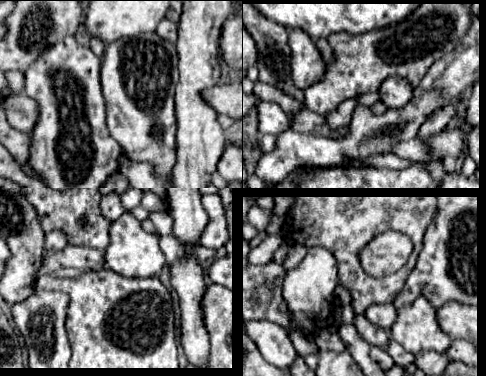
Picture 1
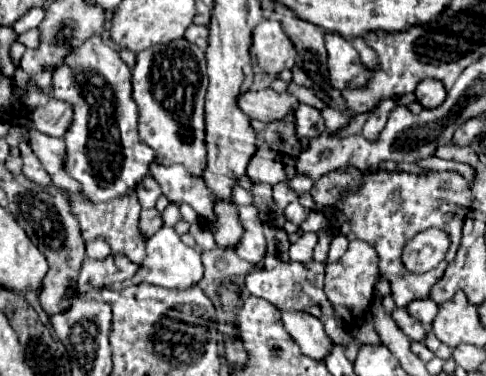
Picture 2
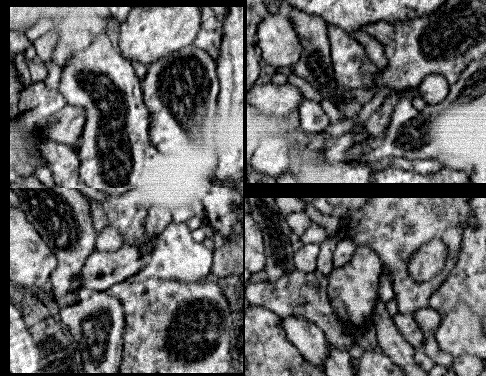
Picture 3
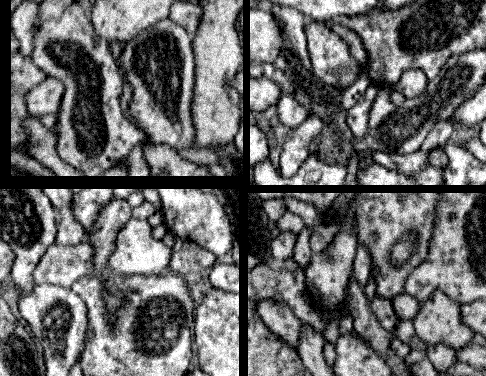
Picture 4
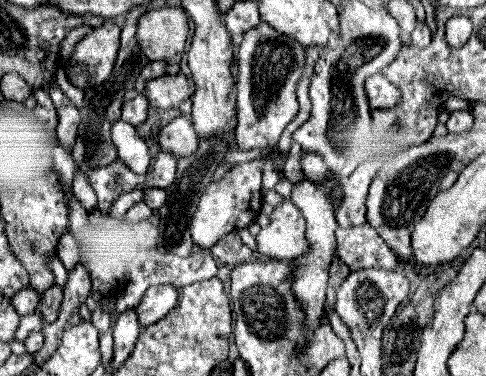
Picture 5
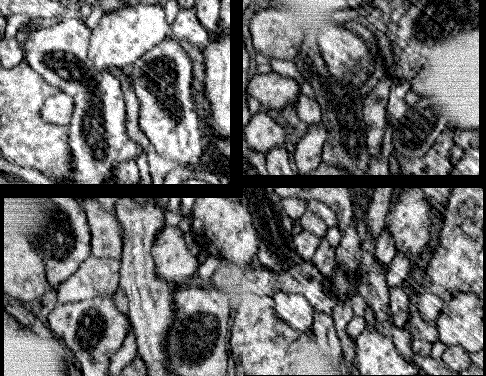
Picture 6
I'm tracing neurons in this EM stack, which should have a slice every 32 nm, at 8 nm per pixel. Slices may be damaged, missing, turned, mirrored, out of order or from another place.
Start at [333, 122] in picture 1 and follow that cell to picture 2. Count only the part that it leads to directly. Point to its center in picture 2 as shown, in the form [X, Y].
[378, 119]

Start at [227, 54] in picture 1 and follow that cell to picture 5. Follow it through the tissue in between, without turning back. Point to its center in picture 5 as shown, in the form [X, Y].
[162, 32]

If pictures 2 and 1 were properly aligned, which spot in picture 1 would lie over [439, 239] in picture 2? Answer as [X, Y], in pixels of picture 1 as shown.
[400, 244]

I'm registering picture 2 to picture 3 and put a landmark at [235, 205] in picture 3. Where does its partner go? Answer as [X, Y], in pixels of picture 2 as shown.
[225, 209]

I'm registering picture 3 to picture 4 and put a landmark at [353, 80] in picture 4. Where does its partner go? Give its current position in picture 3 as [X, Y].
[376, 86]

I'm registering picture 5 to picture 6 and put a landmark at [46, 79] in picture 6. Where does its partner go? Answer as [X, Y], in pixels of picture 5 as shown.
[386, 60]

